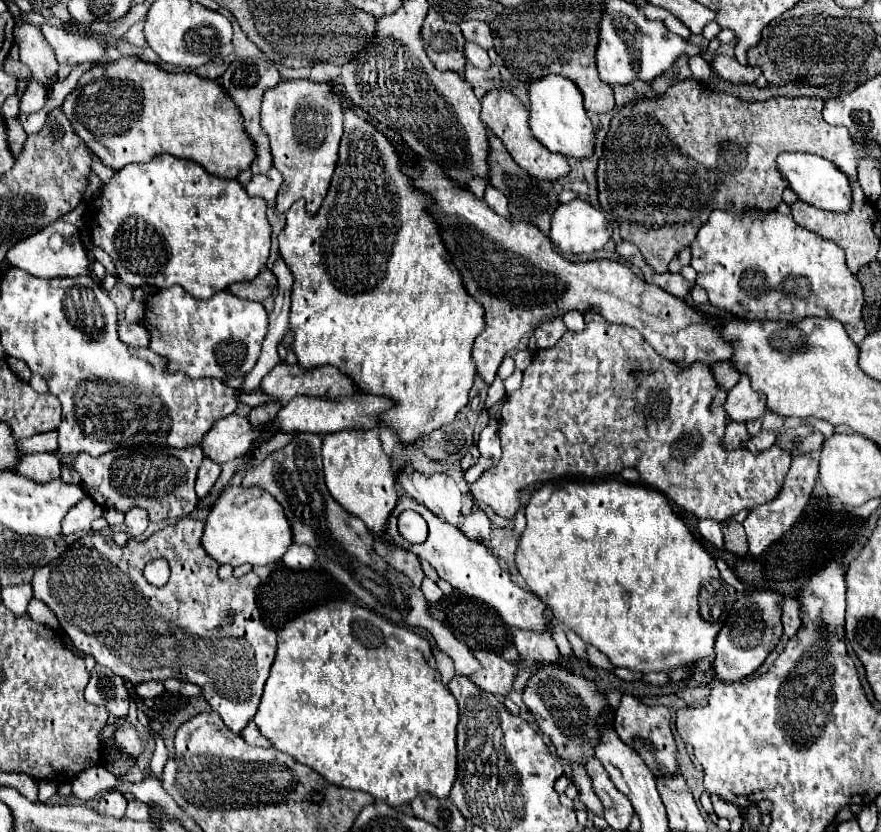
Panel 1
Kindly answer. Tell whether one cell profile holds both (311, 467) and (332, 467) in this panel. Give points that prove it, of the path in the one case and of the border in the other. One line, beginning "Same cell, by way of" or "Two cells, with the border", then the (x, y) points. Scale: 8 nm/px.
Two cells, with the border (322, 435), (322, 469), (327, 490), (348, 513), (361, 518), (364, 525), (367, 525), (370, 533), (374, 535)

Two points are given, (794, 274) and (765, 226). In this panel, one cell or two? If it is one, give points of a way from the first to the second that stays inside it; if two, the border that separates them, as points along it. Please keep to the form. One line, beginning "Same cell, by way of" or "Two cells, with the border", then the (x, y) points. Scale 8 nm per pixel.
Same cell, by way of (785, 250)

